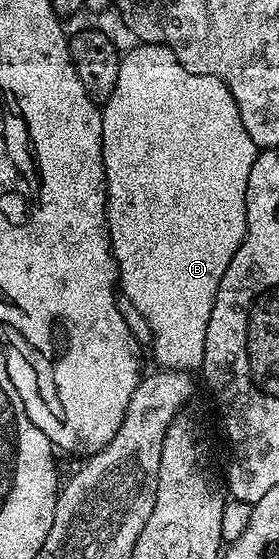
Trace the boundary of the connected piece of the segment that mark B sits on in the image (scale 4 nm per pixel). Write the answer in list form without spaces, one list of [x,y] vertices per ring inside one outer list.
[[[138,43],[130,52],[122,55],[116,89],[112,89],[112,97],[105,100],[101,112],[102,160],[106,170],[106,227],[110,231],[110,247],[114,251],[114,260],[118,266],[121,294],[126,295],[128,301],[132,301],[132,305],[140,309],[144,321],[148,321],[154,334],[152,350],[159,368],[171,371],[201,368],[208,317],[216,301],[216,289],[220,289],[224,269],[228,269],[236,249],[240,249],[242,238],[246,236],[248,173],[252,173],[252,165],[258,160],[260,149],[254,144],[252,137],[248,137],[248,129],[244,129],[244,121],[240,121],[240,109],[226,82],[214,75],[193,75],[189,69],[178,64],[172,49],[163,47],[161,43]]]

